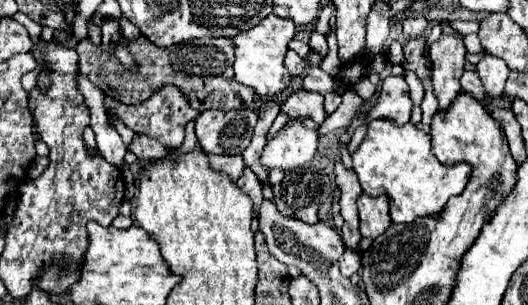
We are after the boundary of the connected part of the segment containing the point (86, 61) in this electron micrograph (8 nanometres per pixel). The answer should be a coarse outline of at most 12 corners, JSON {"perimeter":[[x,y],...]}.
{"perimeter":[[225,38],[159,48],[131,40],[125,70],[91,40],[79,72],[123,104],[179,86],[197,112],[249,108]]}

